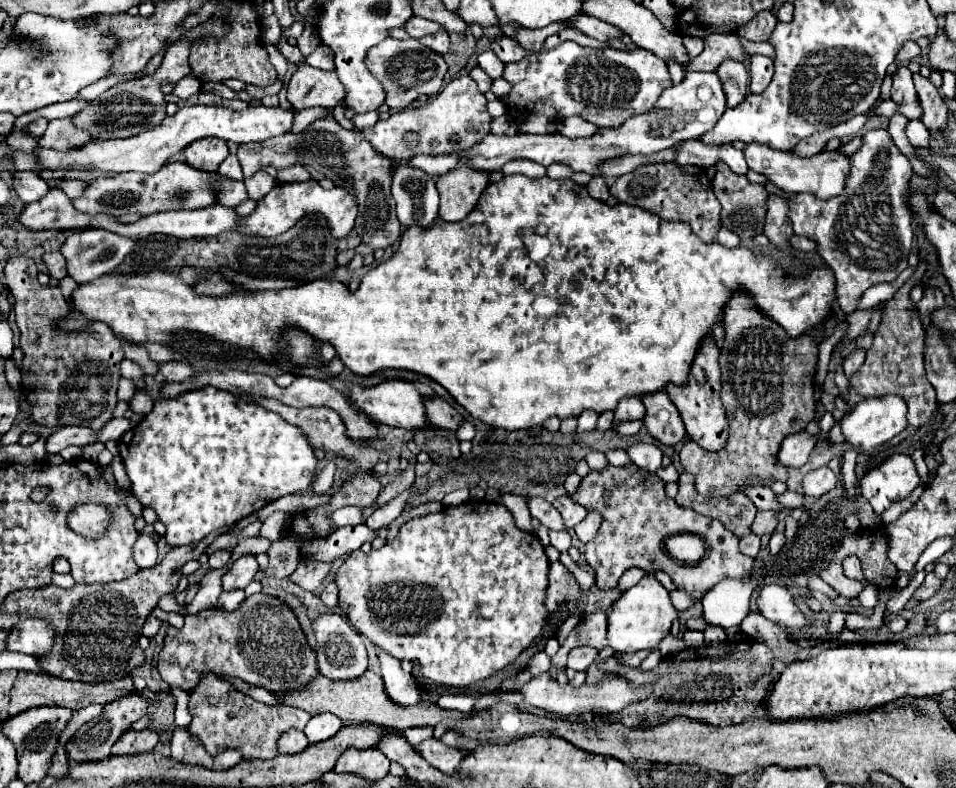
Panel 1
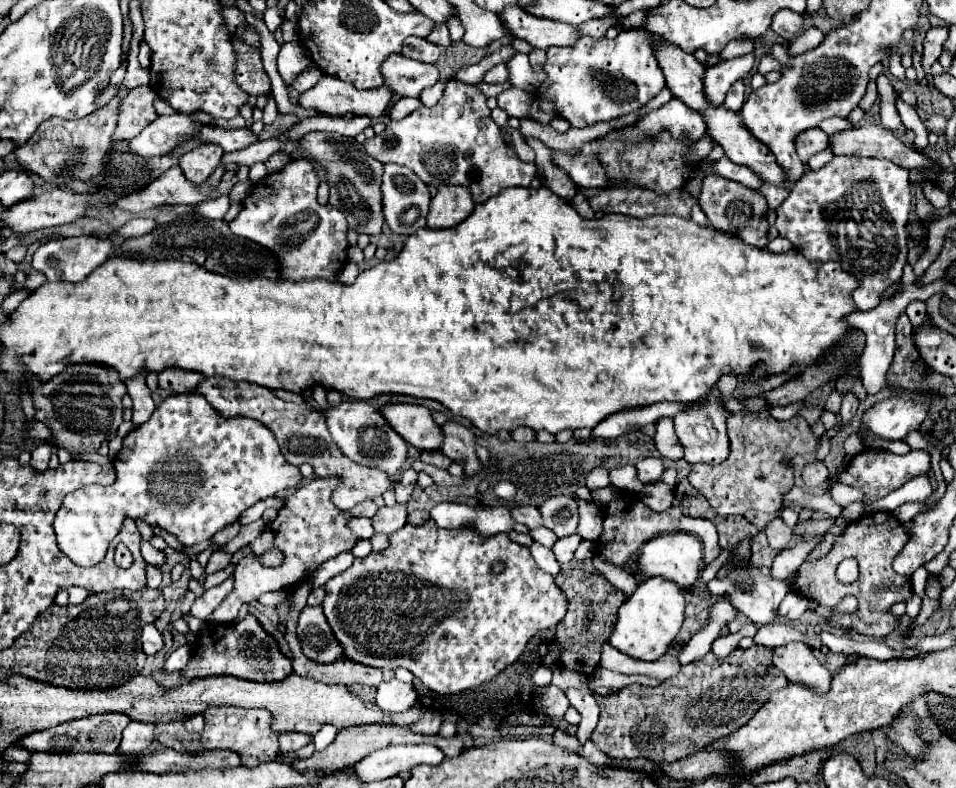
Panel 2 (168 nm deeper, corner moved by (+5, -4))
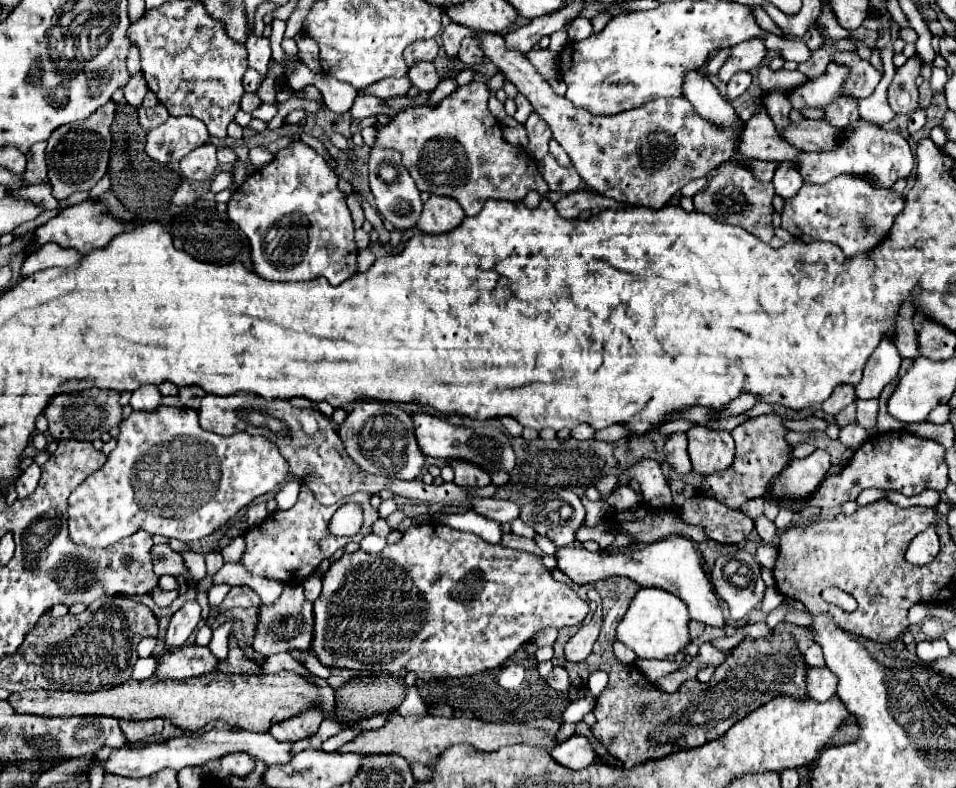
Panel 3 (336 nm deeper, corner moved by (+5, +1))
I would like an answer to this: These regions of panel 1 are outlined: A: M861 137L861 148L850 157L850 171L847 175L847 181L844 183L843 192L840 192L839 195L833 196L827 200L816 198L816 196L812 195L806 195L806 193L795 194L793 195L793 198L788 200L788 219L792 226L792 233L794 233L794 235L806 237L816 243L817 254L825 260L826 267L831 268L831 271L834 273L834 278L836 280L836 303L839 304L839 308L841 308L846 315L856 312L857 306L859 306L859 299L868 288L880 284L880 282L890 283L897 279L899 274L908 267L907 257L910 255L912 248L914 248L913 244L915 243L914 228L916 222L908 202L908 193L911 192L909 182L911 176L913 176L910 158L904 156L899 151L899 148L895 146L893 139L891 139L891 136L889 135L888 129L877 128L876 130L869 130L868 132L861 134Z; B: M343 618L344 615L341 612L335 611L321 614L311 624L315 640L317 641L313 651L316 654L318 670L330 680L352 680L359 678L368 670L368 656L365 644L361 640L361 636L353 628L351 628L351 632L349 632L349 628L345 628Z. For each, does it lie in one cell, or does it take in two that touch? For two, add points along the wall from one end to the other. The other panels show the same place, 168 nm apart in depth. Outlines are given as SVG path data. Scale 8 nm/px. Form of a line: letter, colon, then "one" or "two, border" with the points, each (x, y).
A: one
B: one

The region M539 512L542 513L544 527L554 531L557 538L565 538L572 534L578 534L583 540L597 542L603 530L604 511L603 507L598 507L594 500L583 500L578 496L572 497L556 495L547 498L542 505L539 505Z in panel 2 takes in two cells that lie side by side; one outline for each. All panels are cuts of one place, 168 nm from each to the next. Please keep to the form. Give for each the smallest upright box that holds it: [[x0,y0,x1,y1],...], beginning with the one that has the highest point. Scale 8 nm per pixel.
[[539,495,579,538],[573,495,604,542]]

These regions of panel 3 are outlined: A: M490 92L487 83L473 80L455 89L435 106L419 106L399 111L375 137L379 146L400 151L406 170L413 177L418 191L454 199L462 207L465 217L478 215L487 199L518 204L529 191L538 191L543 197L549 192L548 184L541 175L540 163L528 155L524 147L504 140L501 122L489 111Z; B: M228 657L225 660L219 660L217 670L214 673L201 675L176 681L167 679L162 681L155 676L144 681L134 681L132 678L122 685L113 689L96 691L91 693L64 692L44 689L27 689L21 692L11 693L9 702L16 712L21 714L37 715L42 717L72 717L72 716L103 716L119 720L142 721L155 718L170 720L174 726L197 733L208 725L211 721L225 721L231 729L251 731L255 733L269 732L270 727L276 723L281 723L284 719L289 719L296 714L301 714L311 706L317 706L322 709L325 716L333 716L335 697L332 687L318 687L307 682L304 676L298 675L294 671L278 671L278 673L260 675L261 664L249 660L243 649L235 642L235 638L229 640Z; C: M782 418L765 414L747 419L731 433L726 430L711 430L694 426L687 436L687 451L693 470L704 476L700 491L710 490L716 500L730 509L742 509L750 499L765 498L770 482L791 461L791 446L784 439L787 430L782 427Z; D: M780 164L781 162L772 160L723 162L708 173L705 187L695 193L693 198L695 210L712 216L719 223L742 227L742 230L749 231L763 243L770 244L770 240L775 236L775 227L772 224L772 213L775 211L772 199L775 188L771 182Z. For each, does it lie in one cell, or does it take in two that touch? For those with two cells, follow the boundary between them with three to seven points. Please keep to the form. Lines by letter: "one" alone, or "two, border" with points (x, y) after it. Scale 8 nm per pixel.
A: one
B: two, border (217, 670), (228, 673), (258, 674)
C: two, border (731, 433), (734, 441), (733, 460), (722, 470), (704, 476)
D: two, border (742, 164), (745, 164), (760, 180), (770, 183)

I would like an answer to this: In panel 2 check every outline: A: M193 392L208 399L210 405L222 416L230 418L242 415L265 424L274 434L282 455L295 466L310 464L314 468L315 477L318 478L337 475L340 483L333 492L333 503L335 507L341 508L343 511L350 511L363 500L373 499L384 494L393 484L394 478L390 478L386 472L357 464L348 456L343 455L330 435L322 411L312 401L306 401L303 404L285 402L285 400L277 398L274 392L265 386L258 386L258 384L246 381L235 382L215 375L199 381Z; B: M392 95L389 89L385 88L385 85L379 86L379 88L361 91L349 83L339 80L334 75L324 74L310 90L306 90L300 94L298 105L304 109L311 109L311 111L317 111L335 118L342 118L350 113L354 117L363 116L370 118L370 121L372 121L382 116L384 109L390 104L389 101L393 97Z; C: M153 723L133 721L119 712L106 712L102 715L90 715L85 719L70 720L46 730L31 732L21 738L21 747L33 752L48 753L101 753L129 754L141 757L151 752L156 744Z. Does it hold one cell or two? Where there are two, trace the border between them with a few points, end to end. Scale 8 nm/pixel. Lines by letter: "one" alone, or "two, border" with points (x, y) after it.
A: one
B: one
C: two, border (132, 720), (121, 731), (120, 741), (116, 748), (117, 752)

